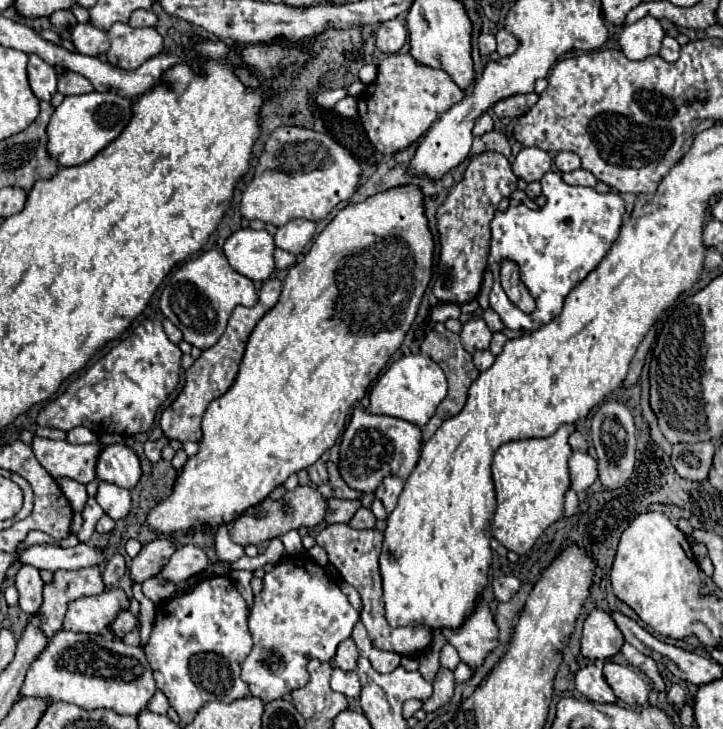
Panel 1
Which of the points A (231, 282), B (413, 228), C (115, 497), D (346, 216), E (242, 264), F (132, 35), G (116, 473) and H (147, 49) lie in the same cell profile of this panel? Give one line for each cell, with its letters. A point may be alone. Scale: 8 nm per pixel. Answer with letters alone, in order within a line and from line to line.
A
B D
C
E
F H
G

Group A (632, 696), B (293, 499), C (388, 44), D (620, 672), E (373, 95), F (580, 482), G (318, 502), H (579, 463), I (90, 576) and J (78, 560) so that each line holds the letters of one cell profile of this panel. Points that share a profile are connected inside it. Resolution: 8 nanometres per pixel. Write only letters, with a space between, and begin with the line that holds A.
A D
B G
C
E
F H
I
J

